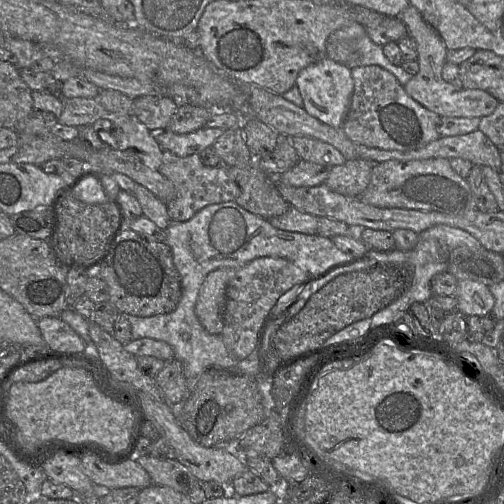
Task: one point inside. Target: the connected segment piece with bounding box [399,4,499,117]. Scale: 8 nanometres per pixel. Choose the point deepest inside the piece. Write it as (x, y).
(427, 87)

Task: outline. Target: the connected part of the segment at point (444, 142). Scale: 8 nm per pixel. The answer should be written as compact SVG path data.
M479 129L463 135L440 137L420 149L411 151L383 150L360 144L356 146L358 159L368 160L373 163L381 163L389 160L413 161L430 158L462 158L469 160L475 166L489 166L497 171L500 171L502 163L500 149Z

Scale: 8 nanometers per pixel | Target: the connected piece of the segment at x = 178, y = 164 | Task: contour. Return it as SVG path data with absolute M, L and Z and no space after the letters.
M163 151L159 172L173 183L176 190L175 198L167 203L171 220L188 221L208 205L235 201L239 196L239 189L228 175L226 167L205 166L200 154L179 157L170 151Z

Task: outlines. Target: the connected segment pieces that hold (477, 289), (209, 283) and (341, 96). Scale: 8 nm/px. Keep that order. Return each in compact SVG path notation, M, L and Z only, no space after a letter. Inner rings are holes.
M468 279L458 281L456 298L457 311L467 317L484 317L492 311L495 304L489 286Z
M219 268L210 272L203 281L195 305L195 313L203 328L213 335L223 329L226 288L237 269Z
M325 57L302 69L296 78L295 85L302 97L303 109L309 115L331 127L342 127L354 91L354 81L349 67Z

